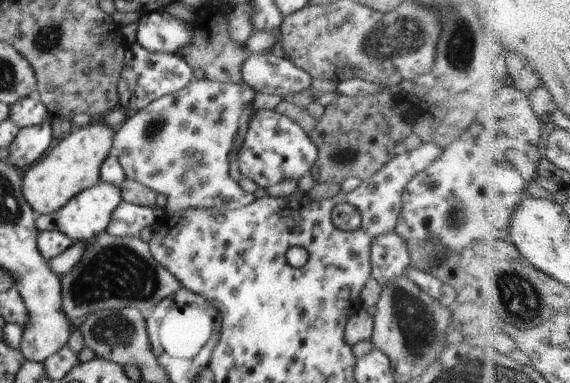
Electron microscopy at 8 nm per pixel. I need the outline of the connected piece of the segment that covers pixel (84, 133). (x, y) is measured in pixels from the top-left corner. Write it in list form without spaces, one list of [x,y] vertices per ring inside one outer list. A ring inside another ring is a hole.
[[[100,122],[74,127],[70,133],[56,140],[38,162],[26,168],[22,179],[22,194],[36,215],[52,214],[52,212],[59,211],[70,199],[76,197],[80,192],[92,188],[101,179],[101,166],[114,151],[114,134],[116,132],[111,126]]]

